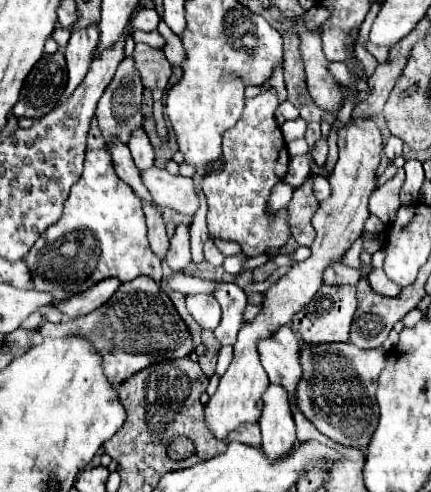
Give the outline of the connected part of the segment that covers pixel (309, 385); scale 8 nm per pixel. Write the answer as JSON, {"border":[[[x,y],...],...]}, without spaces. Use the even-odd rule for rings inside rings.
{"border":[[[300,343],[300,367],[302,377],[296,387],[294,403],[300,413],[328,439],[344,445],[366,449],[368,441],[378,425],[378,403],[376,403],[376,379],[386,365],[386,351],[382,347],[376,349],[358,349],[352,343]]]}

